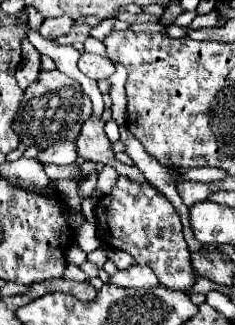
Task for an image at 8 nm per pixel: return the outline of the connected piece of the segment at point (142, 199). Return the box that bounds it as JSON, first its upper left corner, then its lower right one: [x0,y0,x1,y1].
[95,176,195,292]

